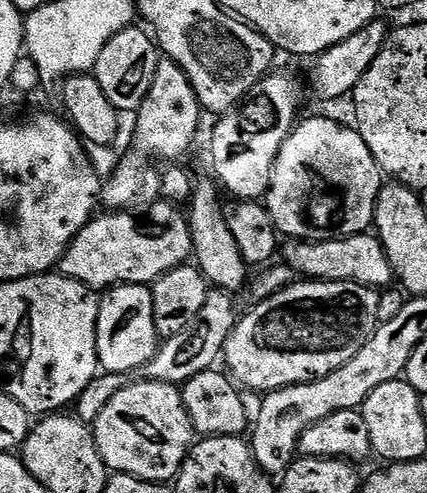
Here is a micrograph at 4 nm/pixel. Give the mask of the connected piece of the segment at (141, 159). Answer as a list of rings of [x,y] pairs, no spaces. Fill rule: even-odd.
[[[159,58],[156,77],[152,77],[152,85],[133,116],[134,144],[131,145],[130,152],[119,161],[114,176],[103,182],[101,206],[114,213],[133,208],[133,203],[142,195],[150,162],[154,158],[178,161],[193,145],[194,138],[198,135],[198,126],[202,123],[202,115],[204,116],[204,108],[192,89],[192,81],[188,81],[188,73],[184,73],[184,69],[176,65],[176,61]]]

